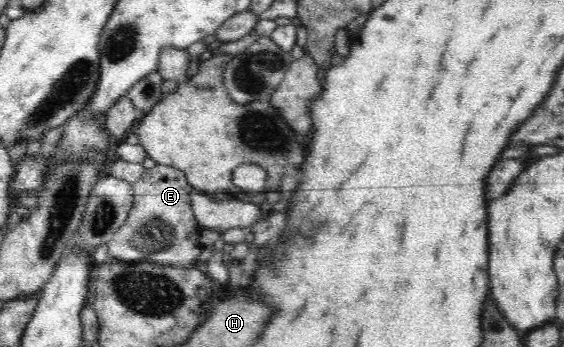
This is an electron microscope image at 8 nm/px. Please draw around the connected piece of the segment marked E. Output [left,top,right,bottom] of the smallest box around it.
[108,163,206,268]

